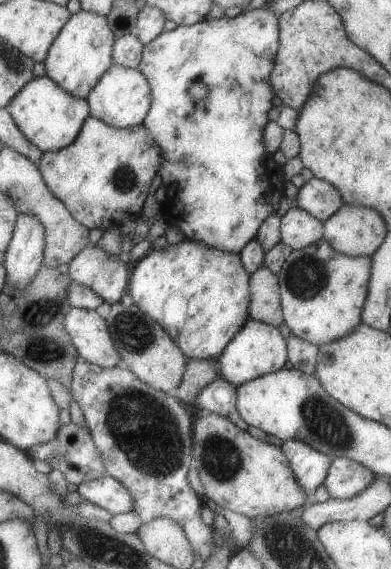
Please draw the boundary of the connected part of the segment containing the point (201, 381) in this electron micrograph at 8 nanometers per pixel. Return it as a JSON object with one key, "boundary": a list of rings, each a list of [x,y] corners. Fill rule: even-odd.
{"boundary":[[[188,359],[181,382],[174,388],[173,396],[185,407],[193,404],[198,392],[215,379],[215,361]]]}

